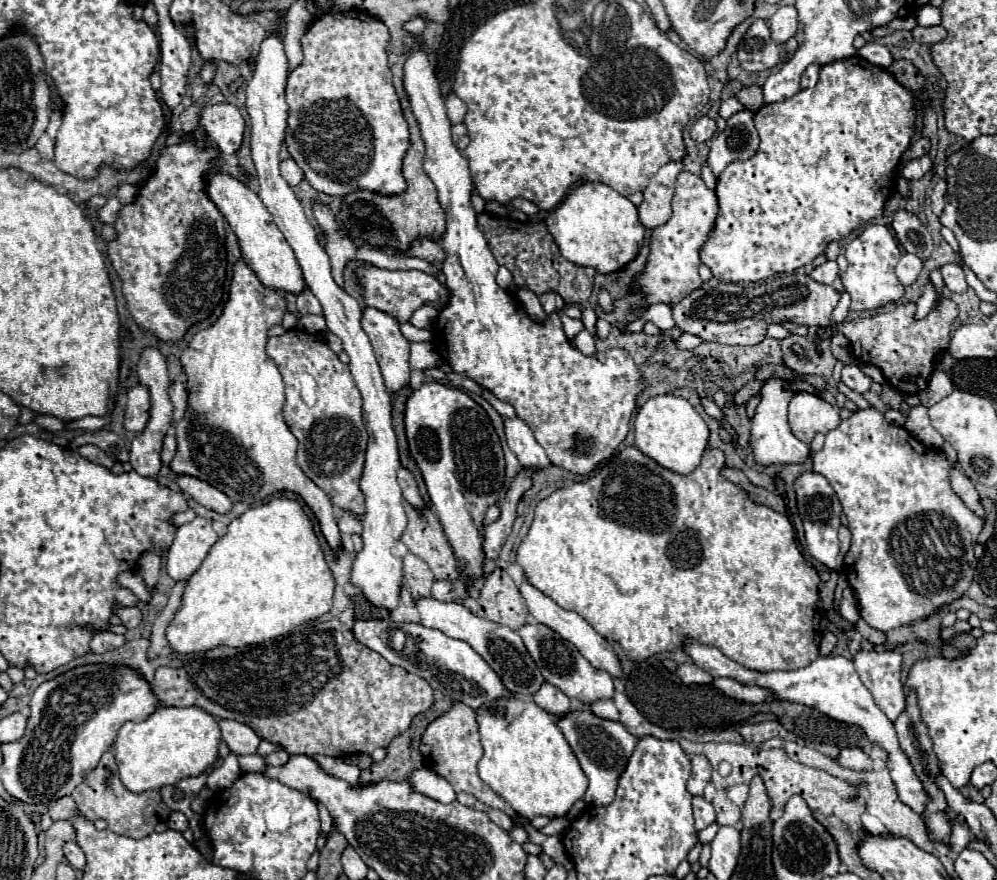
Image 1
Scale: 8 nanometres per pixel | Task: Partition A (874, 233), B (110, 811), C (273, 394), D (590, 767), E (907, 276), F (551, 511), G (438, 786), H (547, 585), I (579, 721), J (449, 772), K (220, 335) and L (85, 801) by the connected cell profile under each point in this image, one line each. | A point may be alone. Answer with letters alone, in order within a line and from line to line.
A
B L
C K
D I
E
F H
G
J

